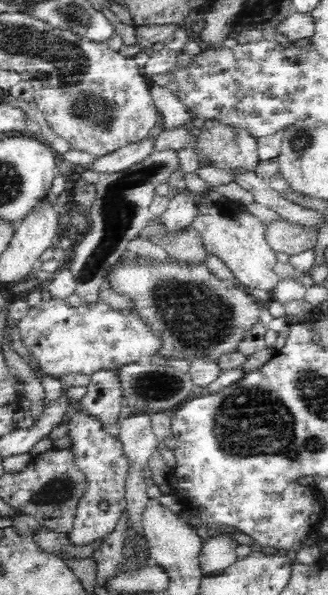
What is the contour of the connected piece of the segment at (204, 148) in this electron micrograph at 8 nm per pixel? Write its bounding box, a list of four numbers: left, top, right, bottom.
[197,120,261,174]

